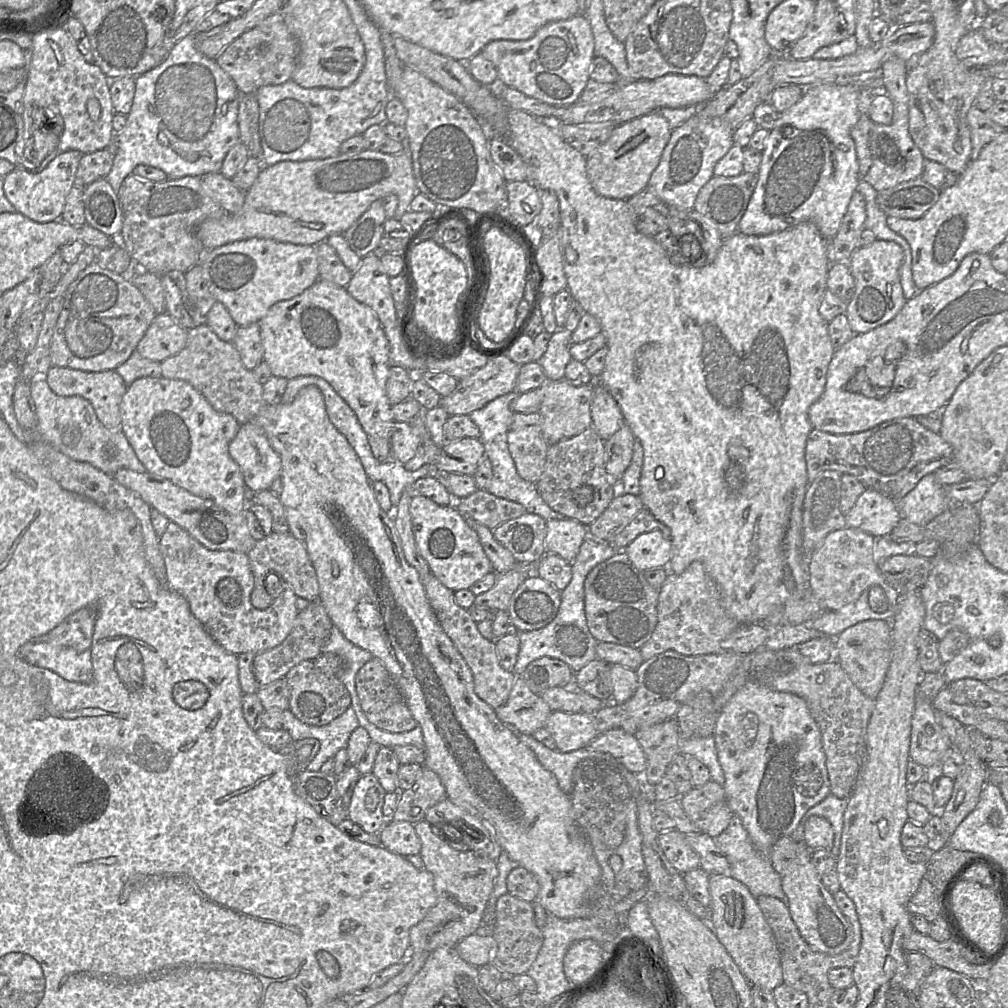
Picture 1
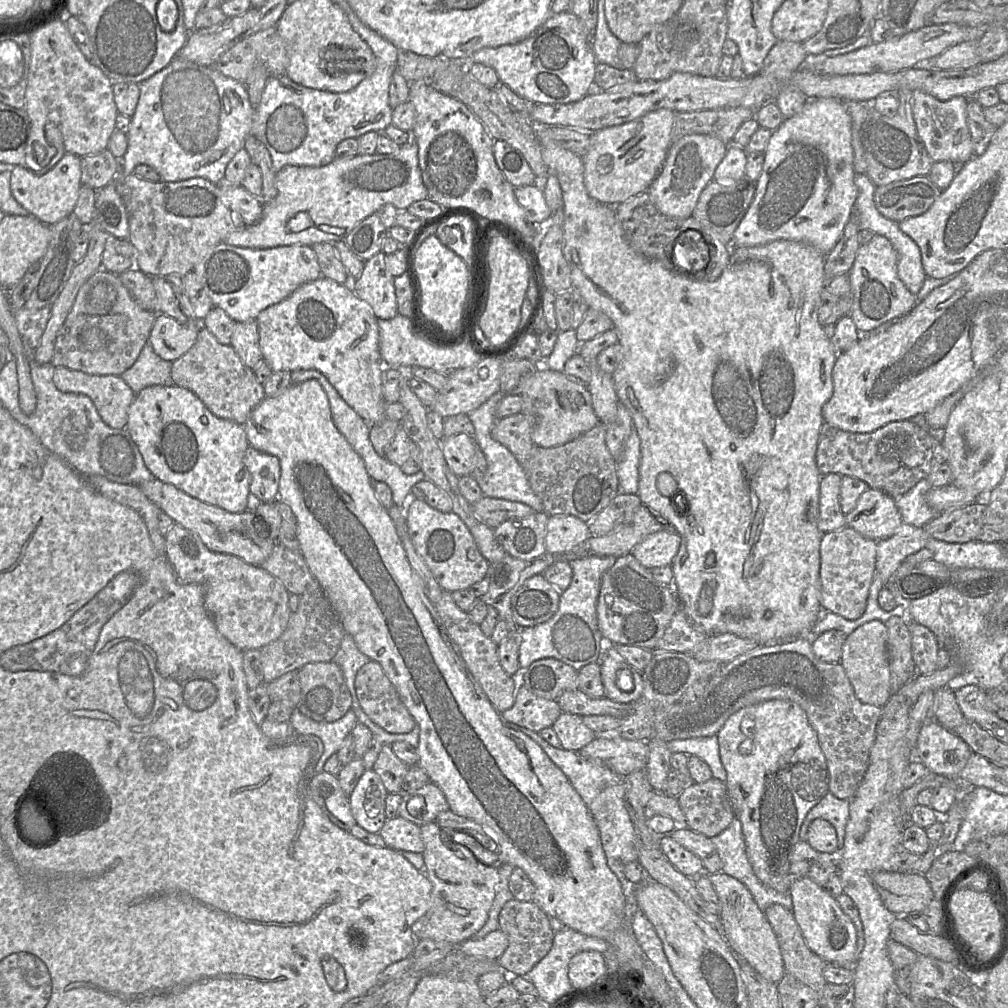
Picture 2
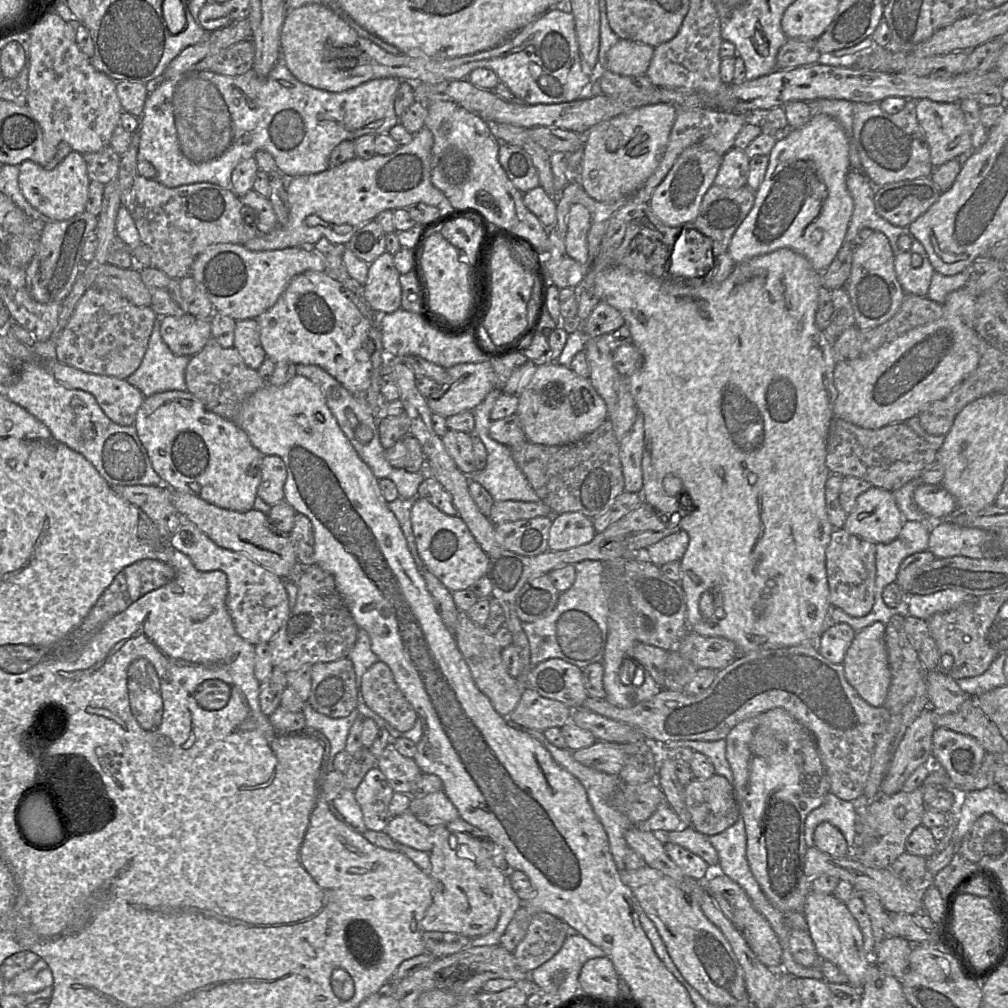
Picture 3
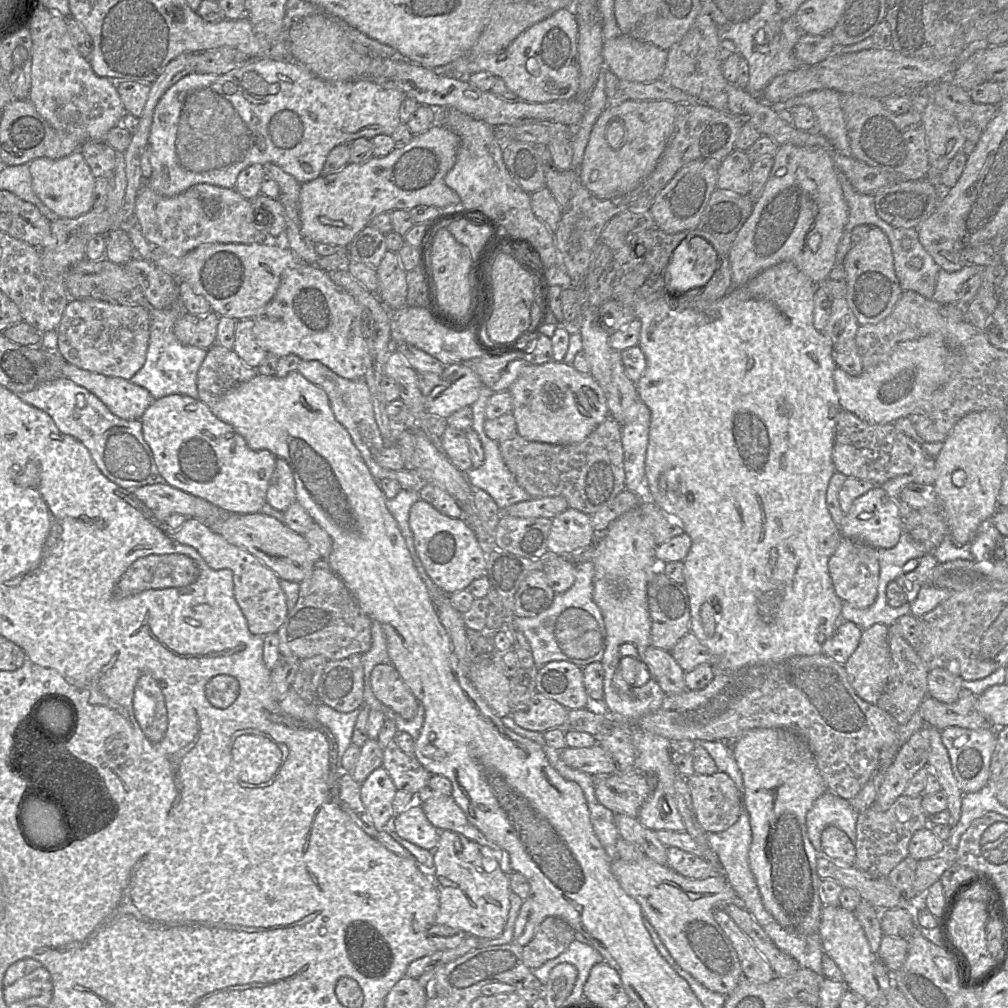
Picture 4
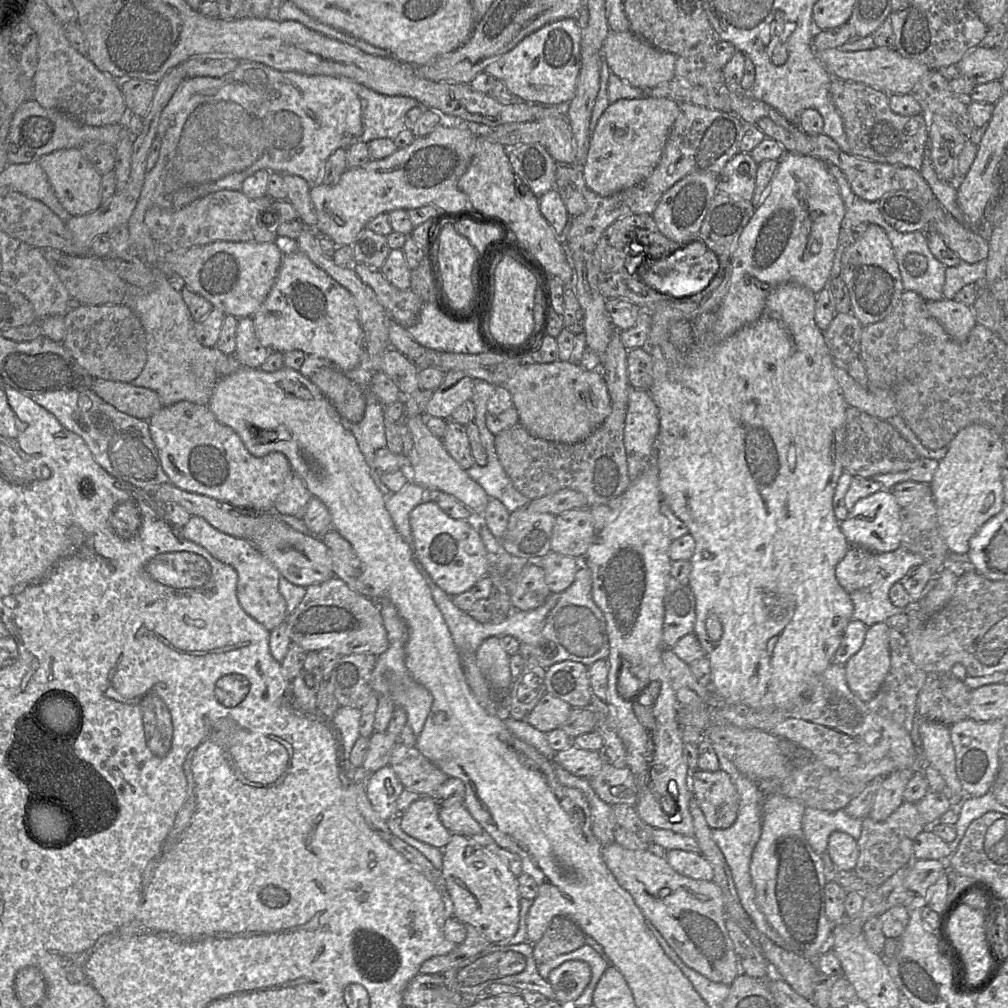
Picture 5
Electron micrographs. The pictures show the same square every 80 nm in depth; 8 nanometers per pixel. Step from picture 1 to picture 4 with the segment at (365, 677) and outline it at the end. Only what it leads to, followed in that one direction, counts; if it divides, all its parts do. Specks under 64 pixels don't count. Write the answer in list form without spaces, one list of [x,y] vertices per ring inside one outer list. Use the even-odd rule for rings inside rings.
[[[378,664],[370,676],[375,697],[405,720],[412,719],[418,710],[418,700],[391,664]]]

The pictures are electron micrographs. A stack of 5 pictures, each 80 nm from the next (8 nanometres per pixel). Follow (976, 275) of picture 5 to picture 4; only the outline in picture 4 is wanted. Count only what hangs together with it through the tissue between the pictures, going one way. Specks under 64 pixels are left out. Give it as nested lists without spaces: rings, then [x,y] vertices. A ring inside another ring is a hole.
[[[966,264],[961,270],[955,272],[940,269],[932,299],[941,304],[958,302],[963,284],[983,267],[985,266]]]

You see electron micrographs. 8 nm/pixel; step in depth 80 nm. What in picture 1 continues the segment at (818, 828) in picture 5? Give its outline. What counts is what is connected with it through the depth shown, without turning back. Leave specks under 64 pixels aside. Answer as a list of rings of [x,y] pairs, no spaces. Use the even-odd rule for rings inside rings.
[[[829,794],[820,803],[811,807],[802,818],[794,835],[791,837],[795,841],[803,842],[804,823],[811,816],[825,818],[831,824],[834,831],[834,843],[830,849],[831,855],[838,858],[843,830],[843,816],[848,804],[848,799],[839,799]]]

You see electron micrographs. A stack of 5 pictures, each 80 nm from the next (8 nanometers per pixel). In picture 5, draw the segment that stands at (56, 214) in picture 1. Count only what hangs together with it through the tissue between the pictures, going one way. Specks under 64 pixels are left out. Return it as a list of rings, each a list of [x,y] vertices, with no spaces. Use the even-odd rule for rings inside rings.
[[[80,148],[60,149],[41,156],[38,163],[47,175],[56,197],[72,216],[84,215],[102,205],[102,175],[85,158]]]

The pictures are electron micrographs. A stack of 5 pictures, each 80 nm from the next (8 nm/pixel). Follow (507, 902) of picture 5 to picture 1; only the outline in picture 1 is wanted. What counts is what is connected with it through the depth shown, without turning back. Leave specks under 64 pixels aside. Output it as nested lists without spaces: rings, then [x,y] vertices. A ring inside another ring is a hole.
[[[426,820],[414,823],[421,840],[420,856],[424,868],[434,879],[436,903],[426,916],[409,931],[412,952],[433,951],[442,946],[456,946],[462,939],[476,933],[482,925],[487,902],[498,875],[496,860],[502,849],[494,832],[483,841],[473,839],[468,832],[462,832],[460,841],[450,840],[445,831],[440,831]]]

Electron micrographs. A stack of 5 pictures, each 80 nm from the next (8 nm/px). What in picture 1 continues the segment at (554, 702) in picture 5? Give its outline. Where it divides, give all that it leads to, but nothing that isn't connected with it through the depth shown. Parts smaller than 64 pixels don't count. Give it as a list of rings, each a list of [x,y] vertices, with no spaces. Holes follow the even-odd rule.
[[[522,677],[515,679],[507,702],[494,710],[503,724],[512,724],[520,733],[529,735],[545,727],[552,712],[541,696],[529,689]]]

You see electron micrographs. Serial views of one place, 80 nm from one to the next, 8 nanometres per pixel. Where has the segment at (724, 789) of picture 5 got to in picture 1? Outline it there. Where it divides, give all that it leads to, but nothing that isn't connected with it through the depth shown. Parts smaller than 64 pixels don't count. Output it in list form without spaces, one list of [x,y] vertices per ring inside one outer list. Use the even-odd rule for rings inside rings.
[[[709,780],[678,799],[685,814],[700,832],[715,838],[729,825],[733,812],[720,784]]]

